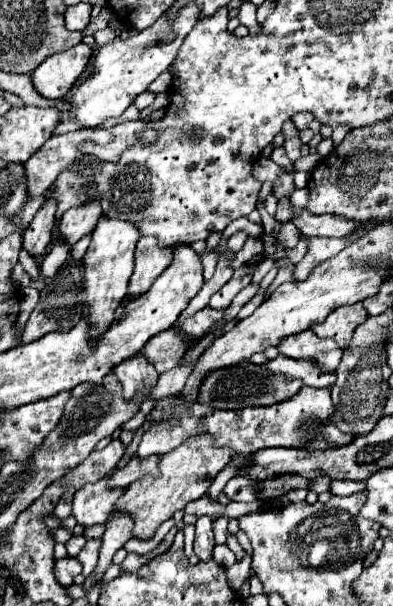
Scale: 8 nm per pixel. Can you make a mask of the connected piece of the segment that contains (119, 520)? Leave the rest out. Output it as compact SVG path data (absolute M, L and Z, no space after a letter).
M115 512L109 516L107 520L107 530L103 534L103 542L99 548L99 560L95 570L85 578L85 588L91 588L97 580L103 578L105 570L111 566L111 558L113 554L123 548L123 544L133 538L133 516L127 512Z

